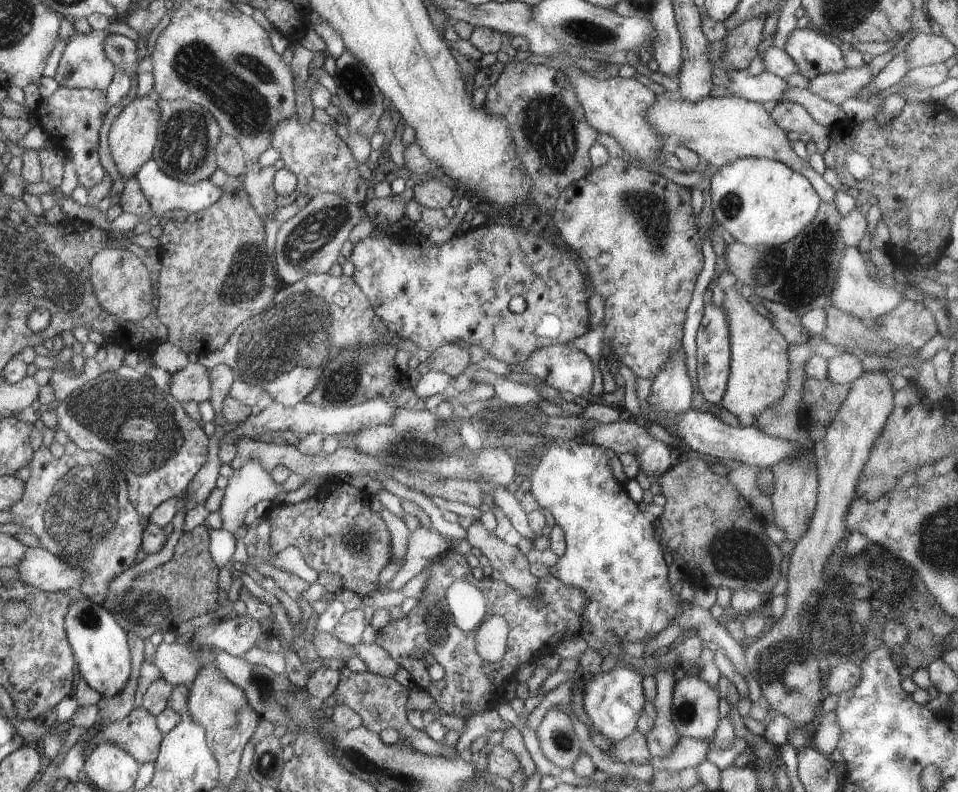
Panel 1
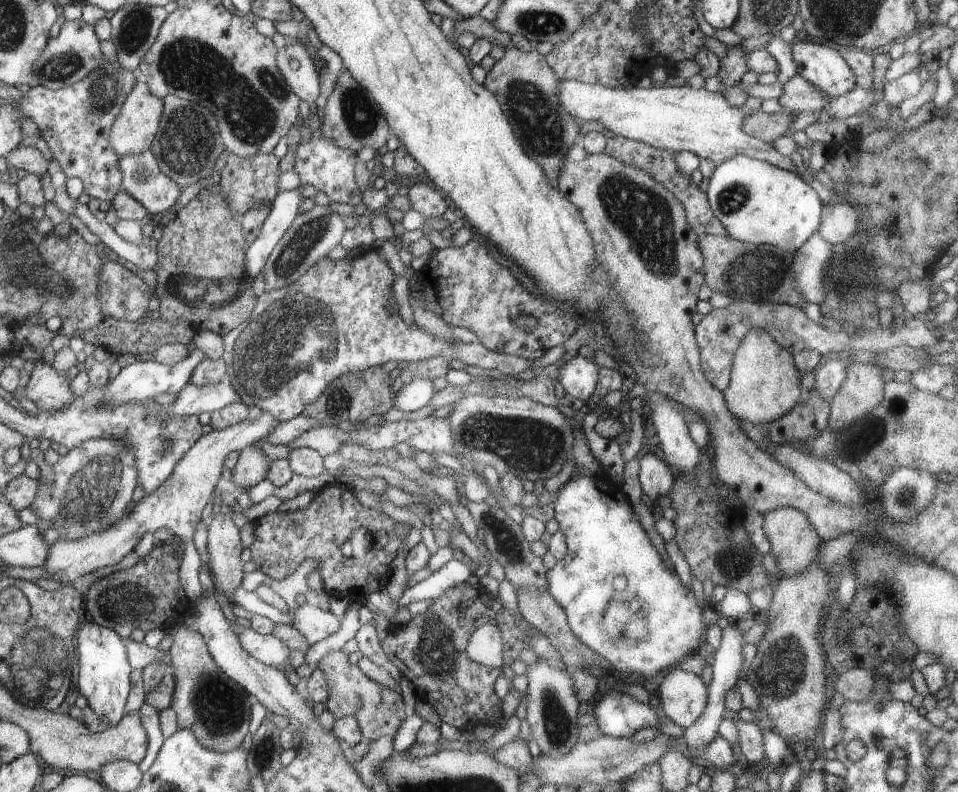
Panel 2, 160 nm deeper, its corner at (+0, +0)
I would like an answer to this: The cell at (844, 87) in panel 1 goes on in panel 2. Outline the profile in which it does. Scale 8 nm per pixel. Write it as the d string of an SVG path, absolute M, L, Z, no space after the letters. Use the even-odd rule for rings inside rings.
M799 75L794 76L783 86L784 92L778 98L778 102L786 111L794 114L802 112L824 112L826 106L834 100L834 96L828 96L814 84L810 84Z

